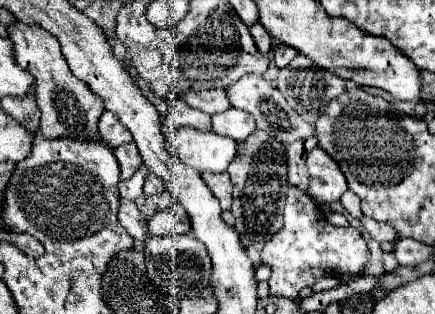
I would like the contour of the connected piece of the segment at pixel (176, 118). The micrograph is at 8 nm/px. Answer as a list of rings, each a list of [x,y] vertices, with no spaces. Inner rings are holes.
[[[183,100],[171,102],[169,116],[167,116],[169,130],[177,130],[181,126],[189,126],[195,130],[211,130],[211,116],[187,106]]]

